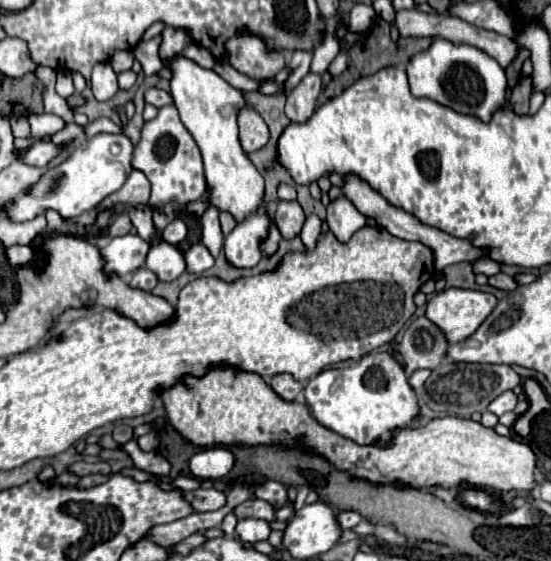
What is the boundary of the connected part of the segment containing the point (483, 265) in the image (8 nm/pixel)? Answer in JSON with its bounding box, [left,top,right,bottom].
[474,259,500,277]

